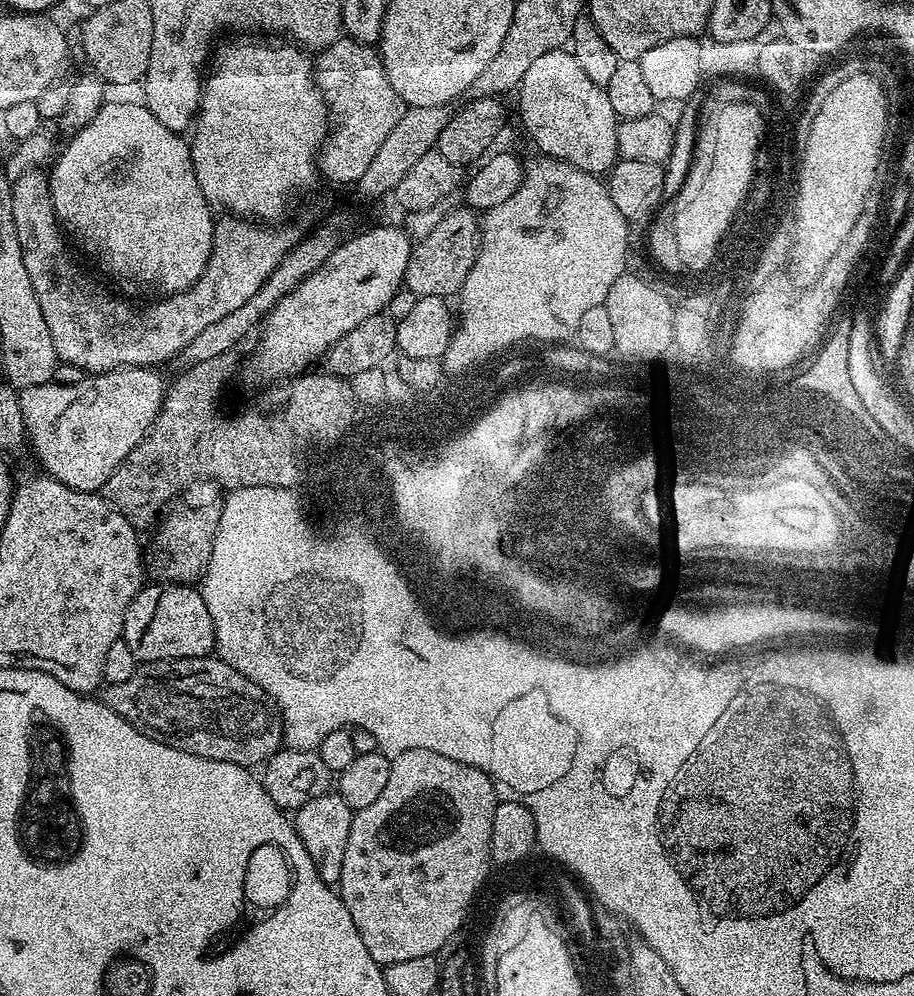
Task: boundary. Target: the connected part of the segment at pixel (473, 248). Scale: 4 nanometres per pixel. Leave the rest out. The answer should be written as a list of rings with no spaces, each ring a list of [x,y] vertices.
[[[457,207],[448,217],[442,218],[442,222],[430,234],[413,243],[410,262],[404,275],[406,287],[419,297],[455,297],[466,282],[466,274],[470,274],[476,255],[480,252],[481,231],[477,213],[467,207]]]

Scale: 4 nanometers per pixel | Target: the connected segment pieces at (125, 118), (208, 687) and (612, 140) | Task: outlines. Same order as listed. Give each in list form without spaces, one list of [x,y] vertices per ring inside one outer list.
[[[140,102],[105,103],[96,117],[73,136],[64,153],[55,157],[50,187],[57,220],[76,235],[85,254],[97,260],[102,271],[160,292],[156,294],[184,292],[198,282],[212,253],[214,208],[202,194],[202,186],[198,186],[189,141],[162,126]]]
[[[212,654],[141,663],[136,673],[126,678],[126,682],[107,685],[103,692],[102,703],[122,717],[131,728],[136,728],[143,736],[157,740],[159,744],[194,754],[198,758],[230,762],[252,770],[255,764],[256,767],[263,765],[282,747],[284,718],[271,694]]]
[[[556,48],[542,54],[526,70],[518,89],[520,120],[543,155],[561,160],[583,172],[607,174],[620,156],[618,130],[610,98],[601,85],[590,82],[571,51]]]

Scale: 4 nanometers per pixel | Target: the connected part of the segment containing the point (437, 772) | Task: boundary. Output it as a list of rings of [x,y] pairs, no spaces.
[[[411,748],[400,752],[391,757],[391,762],[390,779],[386,781],[381,796],[371,806],[352,813],[350,838],[346,842],[346,858],[342,858],[342,874],[338,885],[338,895],[346,910],[350,910],[354,926],[358,926],[362,946],[366,946],[366,950],[370,950],[370,958],[374,958],[374,962],[382,966],[394,962],[410,962],[410,958],[436,956],[439,948],[463,926],[476,891],[485,887],[482,872],[490,872],[478,870],[478,858],[470,858],[470,844],[462,844],[460,838],[442,840],[436,846],[414,854],[398,854],[382,848],[382,844],[378,842],[382,820],[396,806],[396,796],[402,794],[402,790],[406,794],[406,790],[412,788],[412,780],[432,780],[432,776],[480,776],[484,773],[466,762],[446,758],[446,754],[425,748]]]

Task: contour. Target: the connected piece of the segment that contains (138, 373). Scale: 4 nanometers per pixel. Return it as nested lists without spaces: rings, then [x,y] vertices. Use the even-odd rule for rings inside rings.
[[[115,368],[112,372],[98,372],[95,374],[85,375],[82,382],[77,384],[43,384],[42,386],[30,386],[20,392],[20,405],[24,415],[24,427],[26,429],[27,439],[30,441],[30,448],[36,451],[36,456],[40,459],[40,464],[45,473],[54,477],[58,482],[70,486],[74,490],[83,492],[99,493],[104,487],[104,483],[114,474],[114,470],[124,459],[132,453],[134,446],[138,446],[144,441],[144,437],[152,431],[152,425],[155,424],[157,416],[160,415],[160,407],[164,404],[166,395],[166,380],[159,376],[159,371],[152,368]]]

